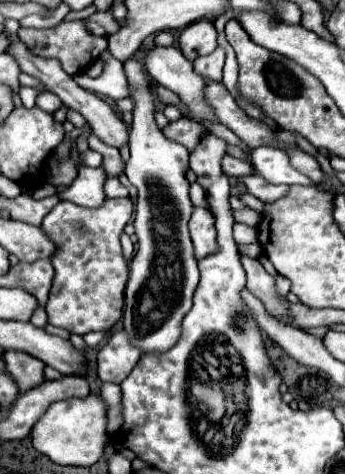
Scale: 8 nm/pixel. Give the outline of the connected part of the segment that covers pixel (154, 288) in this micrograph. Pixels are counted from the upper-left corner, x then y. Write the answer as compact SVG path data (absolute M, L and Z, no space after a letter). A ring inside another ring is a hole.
M130 57L124 61L124 73L128 77L130 99L134 101L134 121L130 127L130 159L124 167L124 173L132 185L138 189L136 201L136 237L138 237L138 251L130 263L130 275L124 291L124 329L130 335L132 345L140 347L144 353L150 351L166 351L170 349L180 337L180 321L192 307L192 295L198 287L198 265L194 257L194 247L188 235L188 219L192 215L192 201L188 197L188 151L183 145L178 145L162 135L154 121L156 109L156 95L150 91L150 83L144 73L144 65L140 59Z

